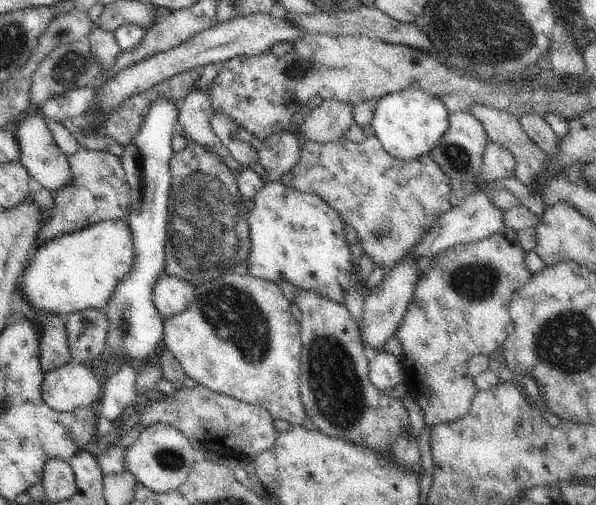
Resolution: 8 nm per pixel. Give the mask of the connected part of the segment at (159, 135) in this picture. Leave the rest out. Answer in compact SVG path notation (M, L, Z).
M160 95L157 100L147 109L143 118L143 124L133 137L131 142L124 147L121 162L130 186L129 212L124 218L129 227L133 241L133 264L129 275L125 275L115 287L112 297L109 298L105 312L109 328L105 341L104 356L124 363L125 360L150 362L154 358L156 349L163 344L163 327L165 320L162 319L159 309L155 306L153 293L159 277L164 273L167 262L168 226L169 226L169 201L171 192L171 175L169 163L175 154L172 150L172 138L175 134L174 127L179 122L180 103L171 97Z

